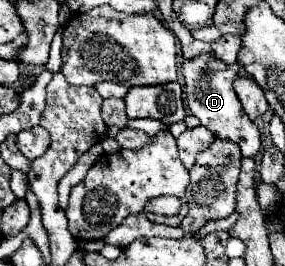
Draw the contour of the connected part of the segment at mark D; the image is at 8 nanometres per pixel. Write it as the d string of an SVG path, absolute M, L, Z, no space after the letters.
M207 53L207 55L197 55L193 59L185 59L181 65L181 73L185 79L185 101L187 101L191 115L195 115L201 121L201 125L209 129L215 137L235 141L243 157L255 157L261 147L259 129L245 115L237 99L237 93L233 89L233 81L239 77L241 65L223 63L215 53Z

